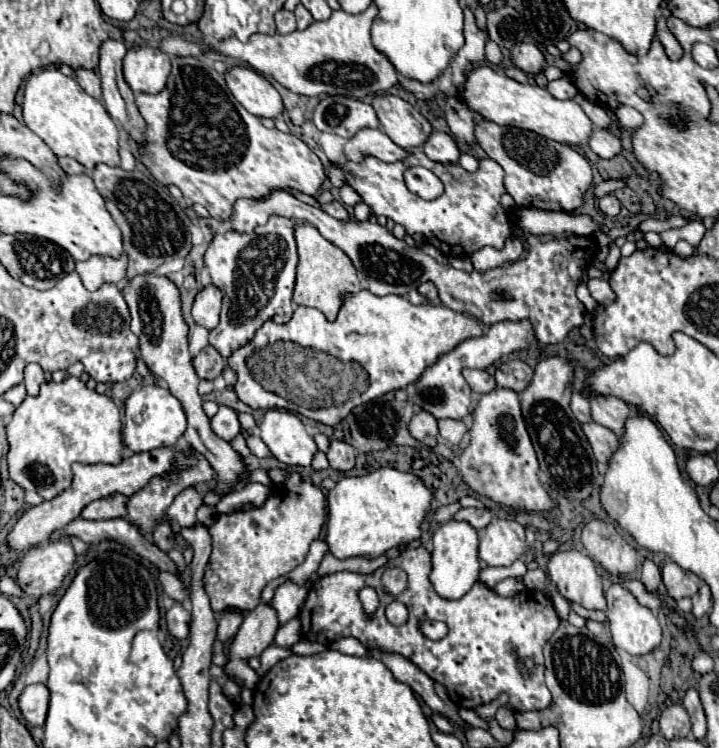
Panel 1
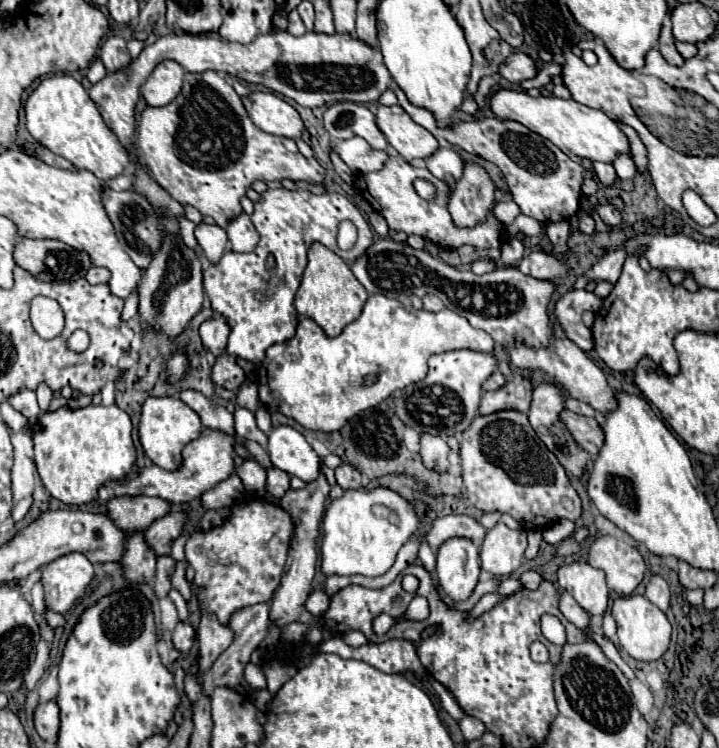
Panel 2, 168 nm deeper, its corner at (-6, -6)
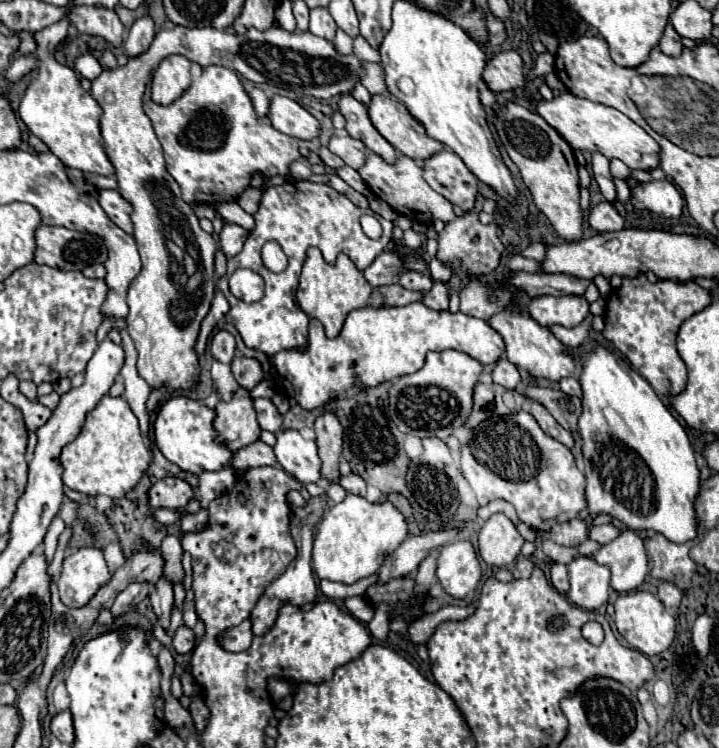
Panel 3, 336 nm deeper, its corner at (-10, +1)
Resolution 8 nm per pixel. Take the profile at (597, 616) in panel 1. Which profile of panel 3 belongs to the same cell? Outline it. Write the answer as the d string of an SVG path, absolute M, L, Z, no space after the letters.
M554 564L554 566L552 566L550 582L552 582L552 586L554 586L558 592L562 592L562 594L566 594L566 592L570 590L570 584L568 584L568 570L566 570L564 564Z

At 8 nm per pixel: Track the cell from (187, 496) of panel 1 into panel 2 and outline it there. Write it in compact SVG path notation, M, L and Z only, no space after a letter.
M168 513L166 517L154 521L144 531L144 541L156 553L156 557L170 555L172 543L180 535L184 521L186 521L186 513Z

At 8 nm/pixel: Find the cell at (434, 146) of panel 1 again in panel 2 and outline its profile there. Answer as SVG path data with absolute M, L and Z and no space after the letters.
M438 149L434 155L426 159L426 169L440 181L458 181L462 177L464 163L458 153L452 149Z

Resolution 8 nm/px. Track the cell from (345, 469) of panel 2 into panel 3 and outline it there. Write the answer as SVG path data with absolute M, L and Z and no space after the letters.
M350 472L348 476L342 476L340 478L340 486L346 492L350 492L350 494L358 494L358 496L366 494L366 482L364 482L364 478L358 476L358 474L354 474L354 472Z

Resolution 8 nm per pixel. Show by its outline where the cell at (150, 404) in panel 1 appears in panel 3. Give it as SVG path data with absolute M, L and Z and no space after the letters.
M172 396L166 400L154 418L154 440L158 450L186 472L202 474L204 470L220 470L232 462L232 452L224 444L214 442L214 410L188 396Z

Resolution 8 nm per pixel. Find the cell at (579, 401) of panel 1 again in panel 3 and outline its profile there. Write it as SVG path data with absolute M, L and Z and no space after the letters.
M572 376L572 378L562 378L560 380L560 390L562 392L566 392L568 396L582 396L582 386L580 386L580 382Z

